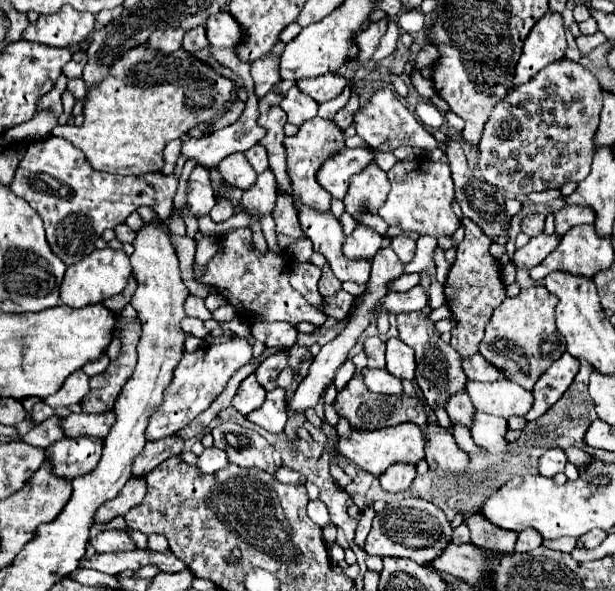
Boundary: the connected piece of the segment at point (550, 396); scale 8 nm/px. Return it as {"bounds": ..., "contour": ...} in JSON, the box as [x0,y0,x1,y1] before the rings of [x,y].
{"bounds":[525,353,579,421],"contour":[[[565,353],[557,363],[553,363],[549,367],[549,371],[545,371],[545,375],[541,375],[541,379],[535,383],[535,387],[533,387],[535,403],[533,403],[533,409],[529,411],[529,415],[525,415],[525,419],[535,421],[553,403],[557,403],[557,399],[561,399],[561,395],[573,383],[577,371],[579,371],[579,359],[569,353]]]}

